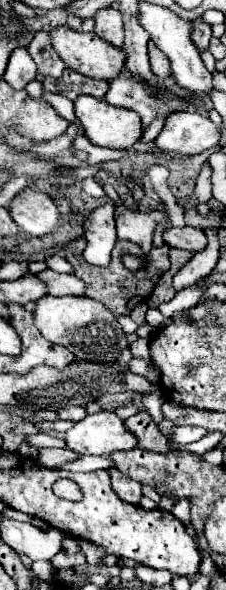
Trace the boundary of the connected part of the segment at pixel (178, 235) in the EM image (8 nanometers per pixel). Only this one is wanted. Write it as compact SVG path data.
M170 226L168 230L164 230L162 234L164 242L168 246L180 248L180 250L190 250L190 252L200 252L206 246L206 234L198 228L190 228L190 226Z

